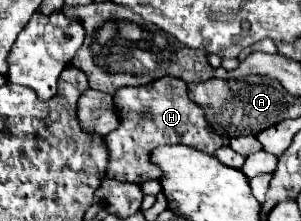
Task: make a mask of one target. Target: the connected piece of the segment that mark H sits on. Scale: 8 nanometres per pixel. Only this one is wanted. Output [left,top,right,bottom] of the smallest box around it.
[104,78,228,184]

